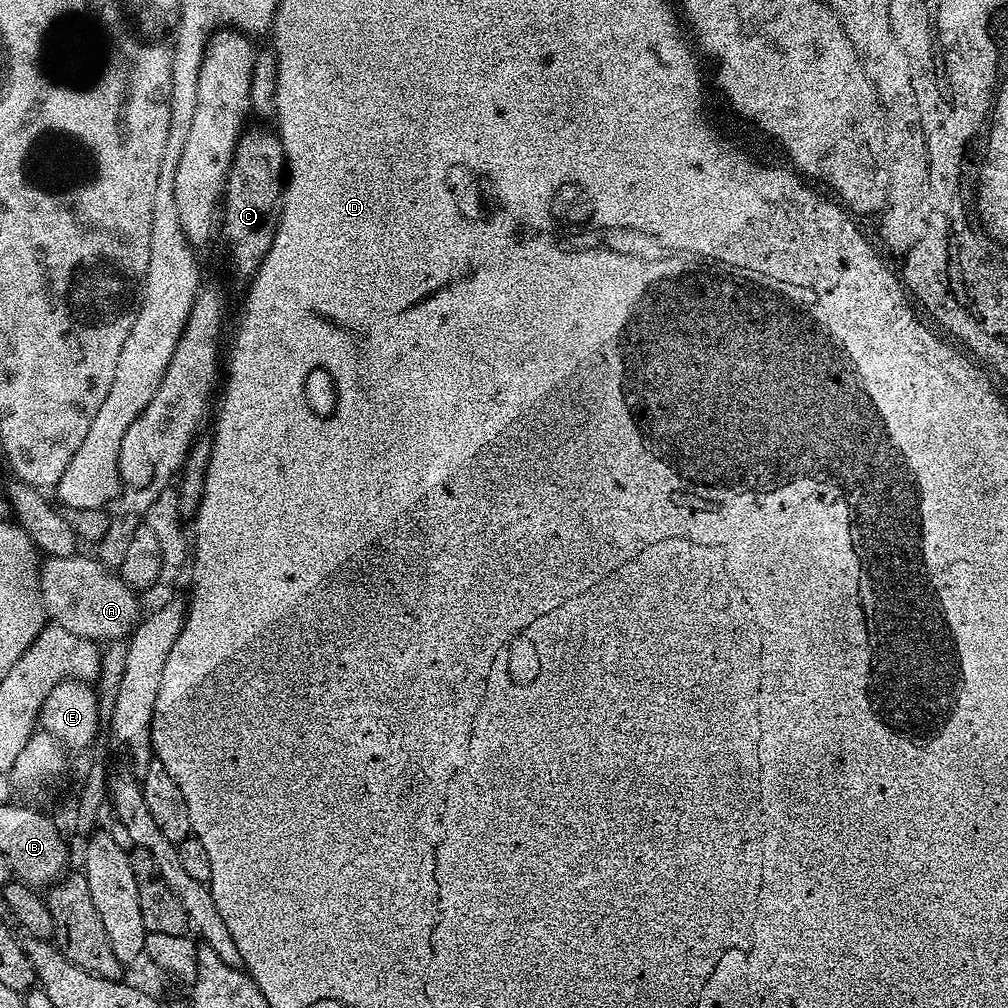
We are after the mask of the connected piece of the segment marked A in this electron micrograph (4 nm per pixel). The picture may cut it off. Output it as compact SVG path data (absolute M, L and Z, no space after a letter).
M47 557L41 563L40 592L45 615L78 637L102 644L129 637L142 618L137 593L95 557Z

